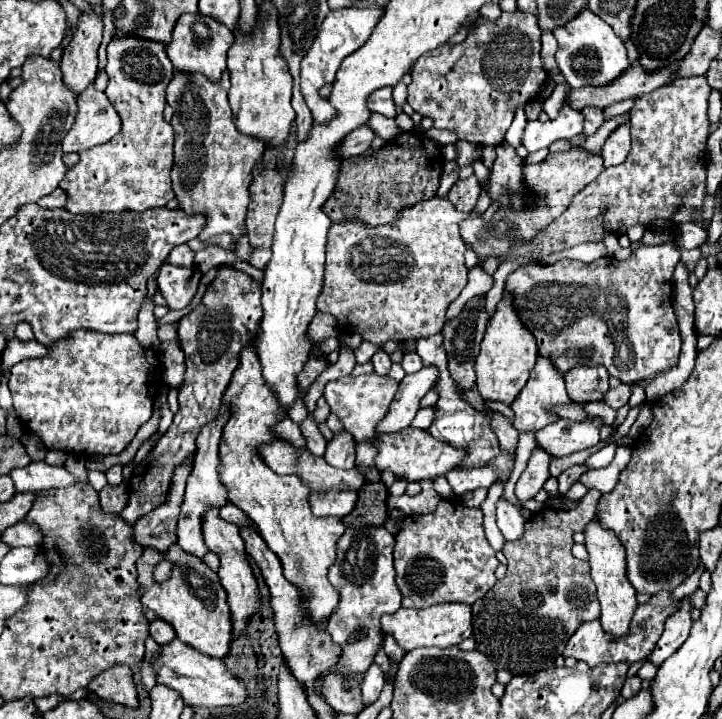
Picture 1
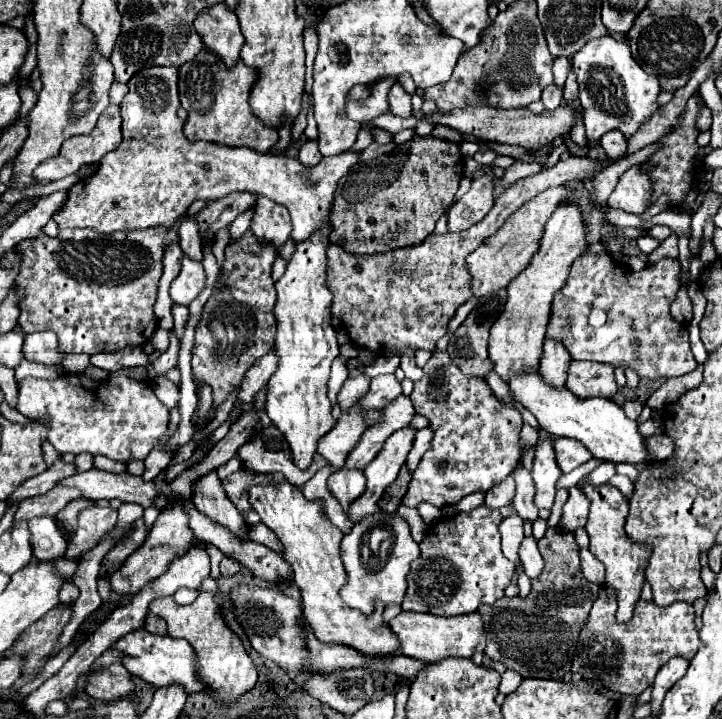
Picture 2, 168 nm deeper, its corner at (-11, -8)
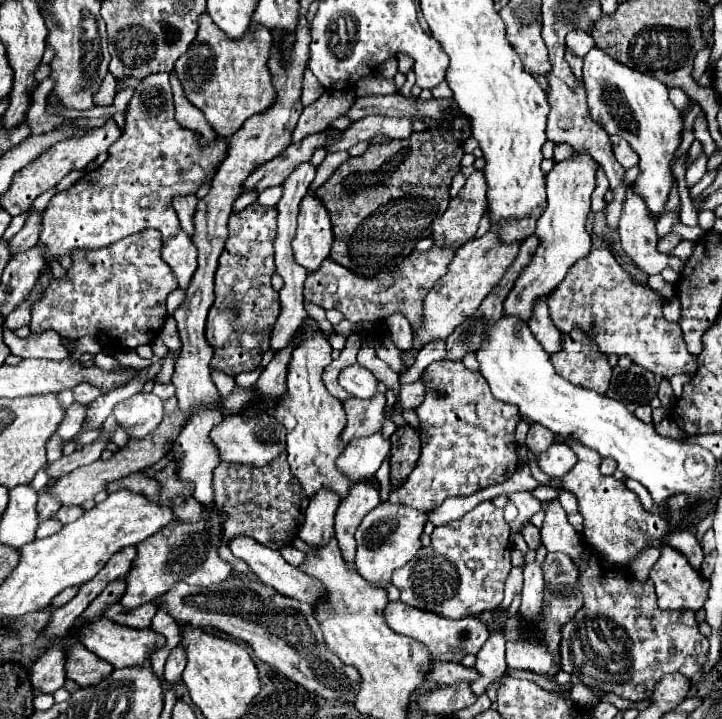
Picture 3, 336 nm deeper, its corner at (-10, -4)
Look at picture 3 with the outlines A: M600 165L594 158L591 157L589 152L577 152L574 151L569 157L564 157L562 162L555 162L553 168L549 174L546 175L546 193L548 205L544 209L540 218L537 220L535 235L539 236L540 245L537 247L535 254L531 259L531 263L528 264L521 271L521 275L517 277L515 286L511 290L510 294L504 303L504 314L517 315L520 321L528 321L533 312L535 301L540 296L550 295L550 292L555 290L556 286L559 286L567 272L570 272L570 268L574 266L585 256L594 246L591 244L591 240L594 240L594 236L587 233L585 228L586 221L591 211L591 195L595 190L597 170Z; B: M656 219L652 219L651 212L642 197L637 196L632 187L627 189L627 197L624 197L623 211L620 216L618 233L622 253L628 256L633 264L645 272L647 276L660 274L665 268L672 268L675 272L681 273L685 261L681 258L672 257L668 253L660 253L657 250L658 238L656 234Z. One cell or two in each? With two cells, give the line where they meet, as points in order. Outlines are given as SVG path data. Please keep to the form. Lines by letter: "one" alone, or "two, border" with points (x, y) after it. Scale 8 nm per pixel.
A: one
B: one

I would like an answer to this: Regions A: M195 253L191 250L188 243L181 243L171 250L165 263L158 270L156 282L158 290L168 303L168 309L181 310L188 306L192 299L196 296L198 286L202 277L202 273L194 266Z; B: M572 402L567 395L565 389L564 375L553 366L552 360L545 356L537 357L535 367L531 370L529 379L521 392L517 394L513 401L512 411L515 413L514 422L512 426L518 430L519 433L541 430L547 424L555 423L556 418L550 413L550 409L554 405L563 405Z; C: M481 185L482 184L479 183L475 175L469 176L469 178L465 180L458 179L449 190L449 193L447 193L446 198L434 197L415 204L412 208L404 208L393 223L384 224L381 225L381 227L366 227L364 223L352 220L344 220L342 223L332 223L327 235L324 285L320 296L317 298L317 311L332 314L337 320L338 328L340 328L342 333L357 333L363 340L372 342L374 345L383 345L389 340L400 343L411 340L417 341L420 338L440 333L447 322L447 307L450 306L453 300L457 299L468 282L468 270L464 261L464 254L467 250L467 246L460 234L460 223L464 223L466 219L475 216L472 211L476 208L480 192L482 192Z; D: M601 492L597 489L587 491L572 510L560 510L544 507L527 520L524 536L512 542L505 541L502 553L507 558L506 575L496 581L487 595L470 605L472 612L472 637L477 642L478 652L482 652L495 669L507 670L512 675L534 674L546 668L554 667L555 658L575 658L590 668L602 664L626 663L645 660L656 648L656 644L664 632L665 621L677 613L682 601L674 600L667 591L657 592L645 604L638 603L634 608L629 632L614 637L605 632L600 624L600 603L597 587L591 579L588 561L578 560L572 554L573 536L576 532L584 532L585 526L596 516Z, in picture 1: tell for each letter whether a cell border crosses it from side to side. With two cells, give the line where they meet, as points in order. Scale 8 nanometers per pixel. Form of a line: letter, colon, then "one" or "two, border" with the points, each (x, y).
A: two, border (166, 261), (184, 266), (193, 266)
B: one
C: two, border (446, 196), (448, 201), (459, 211), (471, 213)
D: two, border (599, 619), (584, 621), (568, 638), (562, 654)

